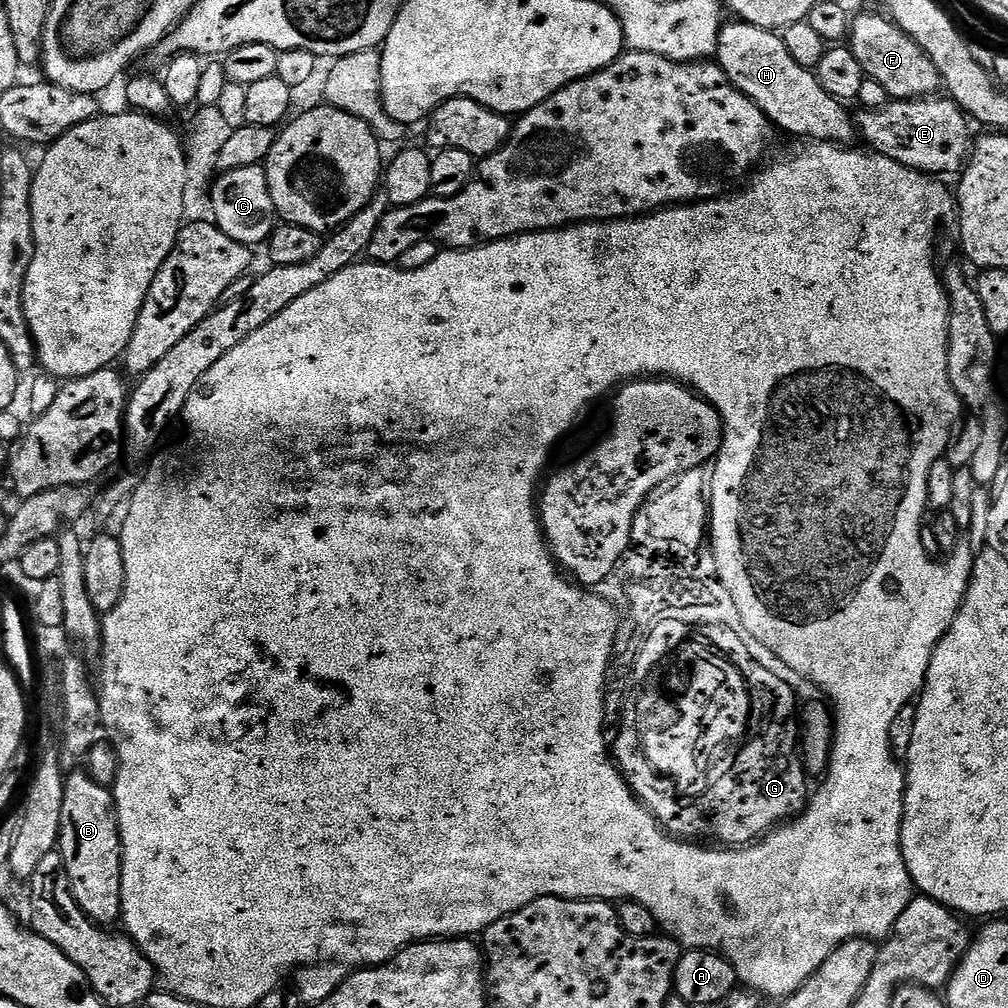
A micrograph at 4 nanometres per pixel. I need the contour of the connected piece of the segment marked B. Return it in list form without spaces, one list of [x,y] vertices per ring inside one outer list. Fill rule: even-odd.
[[[72,770],[64,781],[62,826],[58,851],[72,883],[72,897],[95,924],[112,926],[121,919],[122,842],[116,797],[109,789],[92,780],[84,770]]]

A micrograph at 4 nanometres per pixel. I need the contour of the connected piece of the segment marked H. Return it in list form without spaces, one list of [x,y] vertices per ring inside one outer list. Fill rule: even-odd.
[[[743,22],[725,23],[717,40],[715,59],[726,78],[739,92],[745,92],[760,109],[766,118],[772,121],[777,129],[789,132],[792,136],[808,136],[809,141],[841,146],[855,145],[858,140],[858,128],[854,123],[854,116],[847,112],[841,101],[835,100],[818,82],[815,71],[811,68],[798,66],[794,58],[790,58],[790,50],[786,50],[783,35],[762,30],[758,26],[750,26]]]

